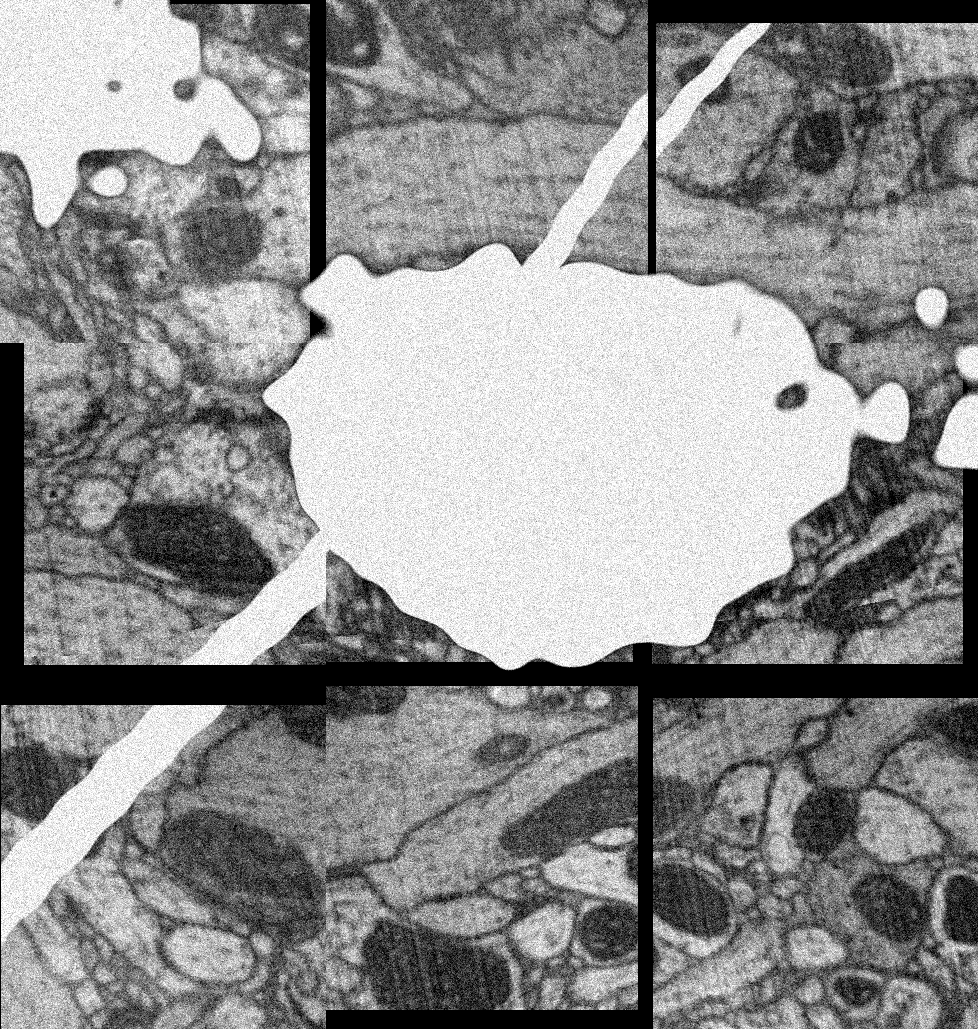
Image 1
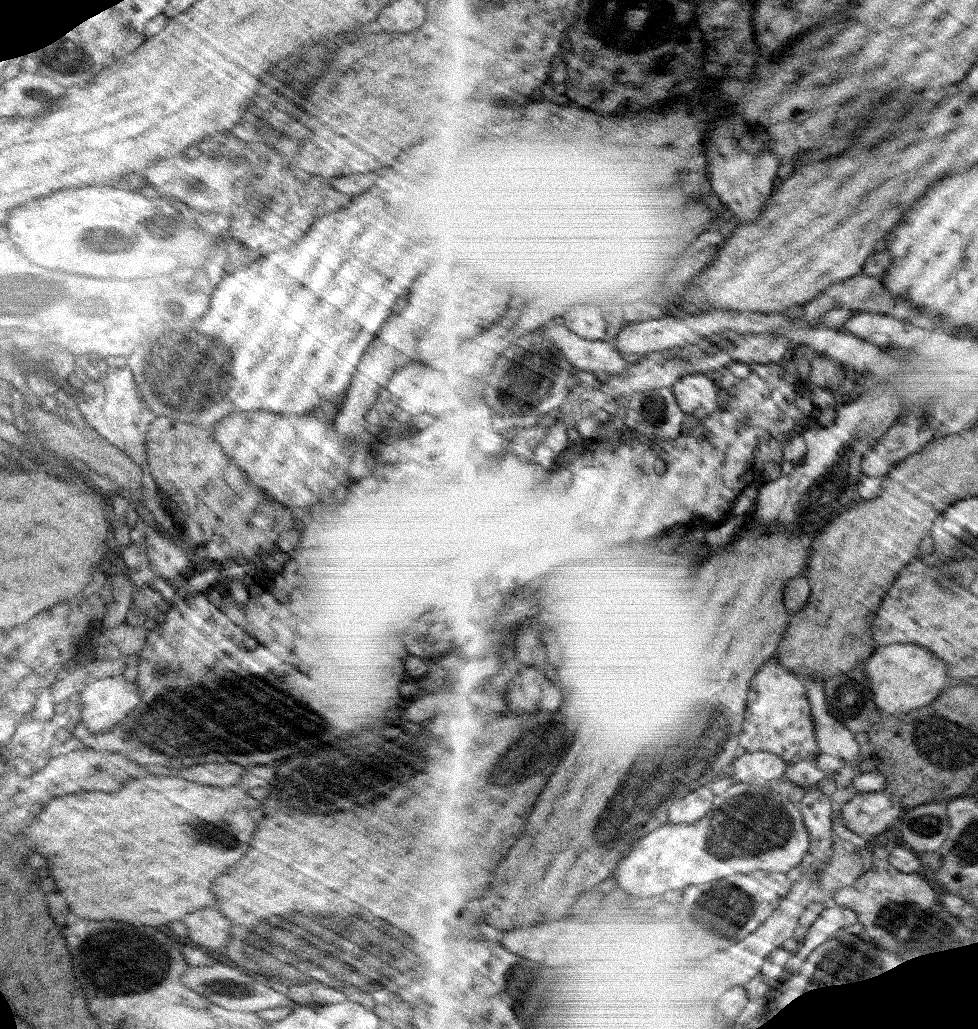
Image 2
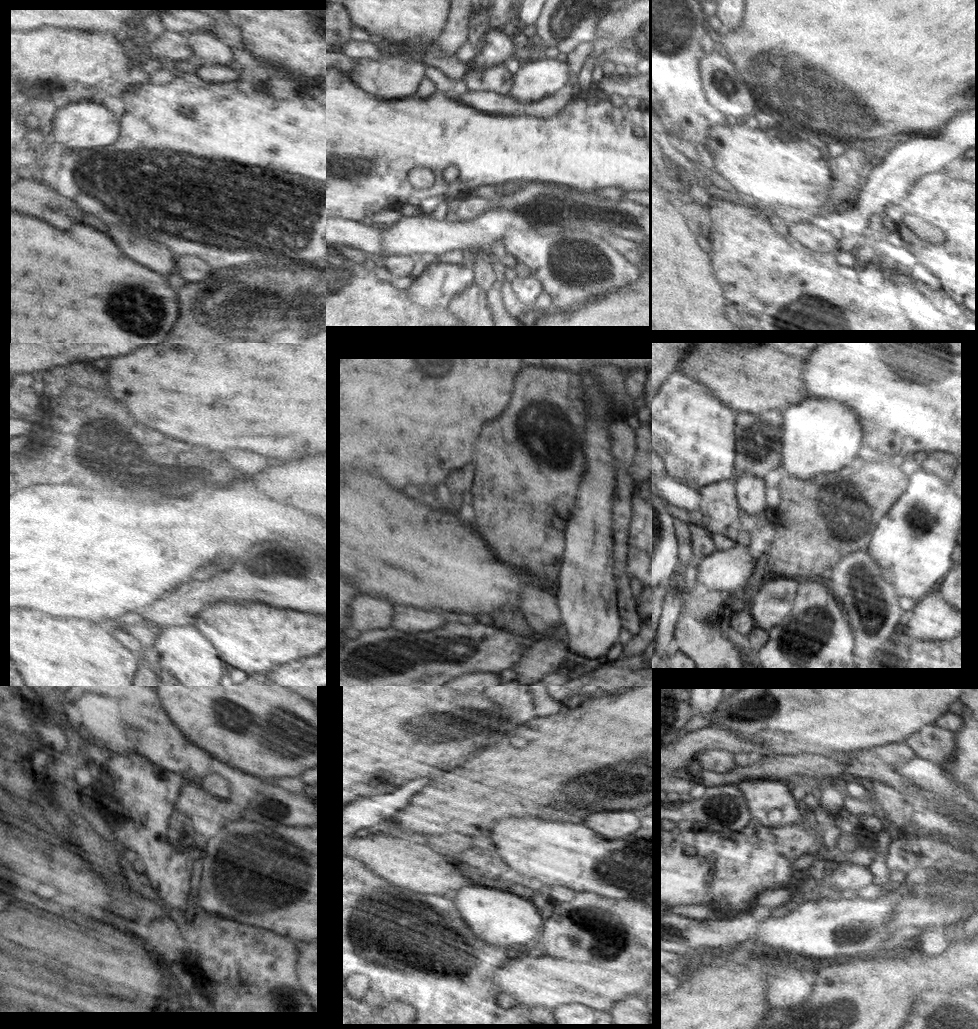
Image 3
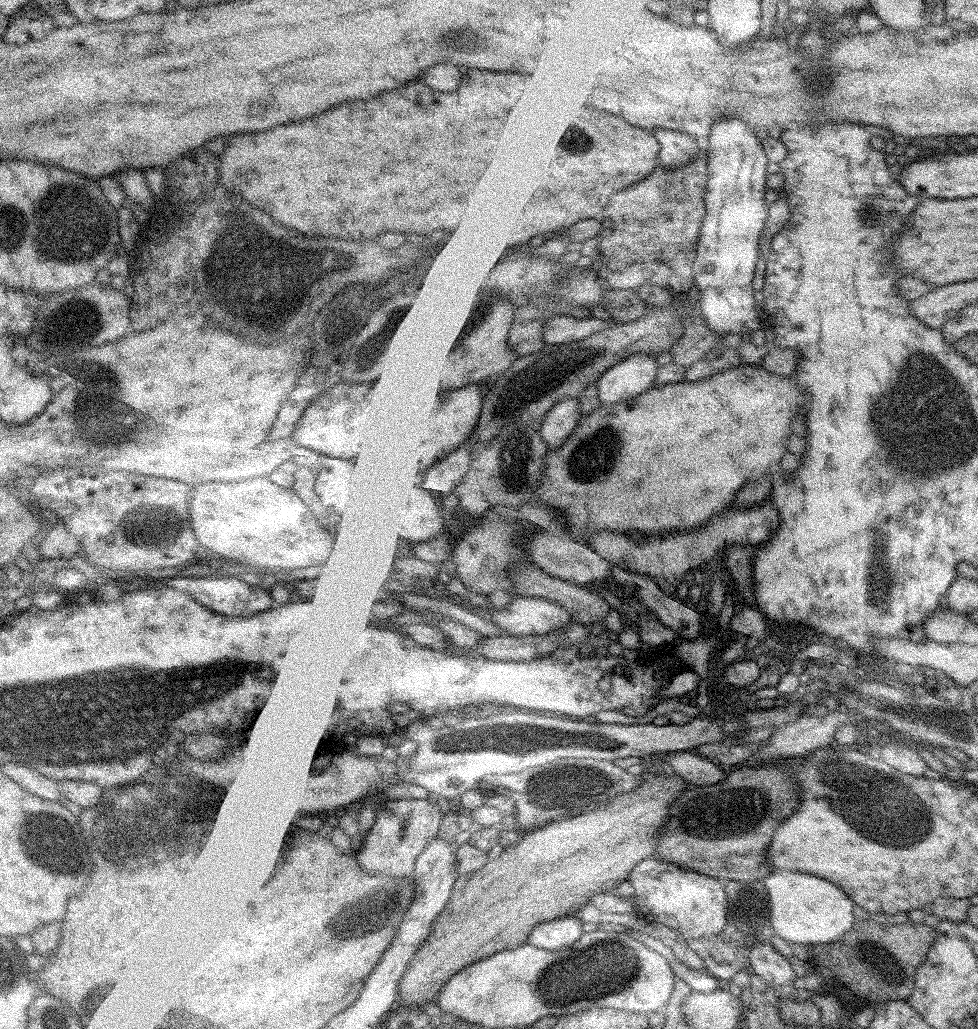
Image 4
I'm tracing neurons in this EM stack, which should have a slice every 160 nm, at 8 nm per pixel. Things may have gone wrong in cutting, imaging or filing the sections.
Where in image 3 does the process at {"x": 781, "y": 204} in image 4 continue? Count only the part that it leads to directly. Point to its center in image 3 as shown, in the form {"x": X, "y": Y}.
{"x": 645, "y": 463}

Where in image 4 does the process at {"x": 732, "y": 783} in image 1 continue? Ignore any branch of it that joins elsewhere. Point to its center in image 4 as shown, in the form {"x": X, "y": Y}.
{"x": 689, "y": 902}

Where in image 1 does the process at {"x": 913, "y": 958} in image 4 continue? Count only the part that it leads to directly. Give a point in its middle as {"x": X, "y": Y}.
{"x": 878, "y": 908}

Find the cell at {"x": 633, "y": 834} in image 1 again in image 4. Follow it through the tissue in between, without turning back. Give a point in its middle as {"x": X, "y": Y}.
{"x": 557, "y": 934}

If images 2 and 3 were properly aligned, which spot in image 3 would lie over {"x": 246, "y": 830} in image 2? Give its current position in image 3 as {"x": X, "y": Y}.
{"x": 179, "y": 326}

